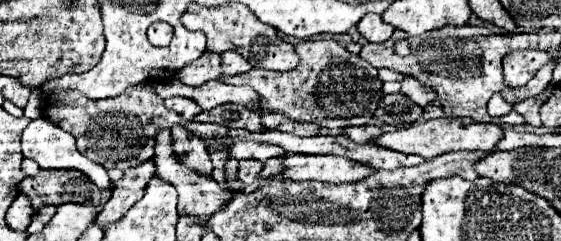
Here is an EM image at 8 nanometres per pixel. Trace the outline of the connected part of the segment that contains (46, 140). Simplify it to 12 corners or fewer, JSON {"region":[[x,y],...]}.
{"region":[[36,119],[22,153],[42,169],[76,169],[106,189],[104,166],[80,155],[68,131]]}

